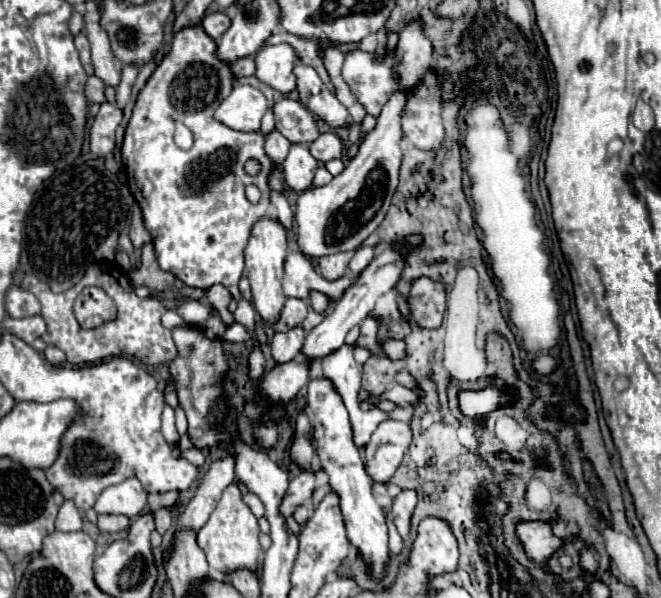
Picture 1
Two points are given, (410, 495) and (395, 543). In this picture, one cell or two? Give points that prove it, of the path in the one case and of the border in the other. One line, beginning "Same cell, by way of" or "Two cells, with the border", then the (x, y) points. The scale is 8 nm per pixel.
Two cells, with the border (389, 513), (390, 517), (393, 518), (393, 522), (395, 523), (395, 526), (397, 527), (397, 530), (401, 535), (401, 538), (405, 540)

